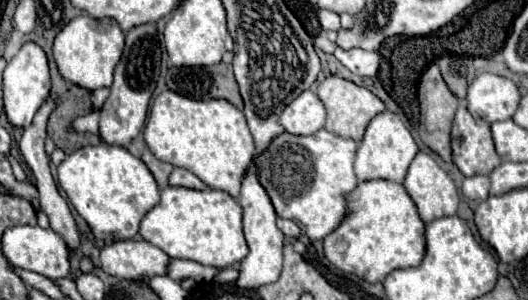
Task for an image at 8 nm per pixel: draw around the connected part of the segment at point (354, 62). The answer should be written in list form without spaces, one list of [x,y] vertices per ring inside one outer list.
[[[349,48],[349,50],[335,50],[335,58],[347,66],[357,76],[377,76],[379,70],[379,54],[361,50],[361,48]]]

